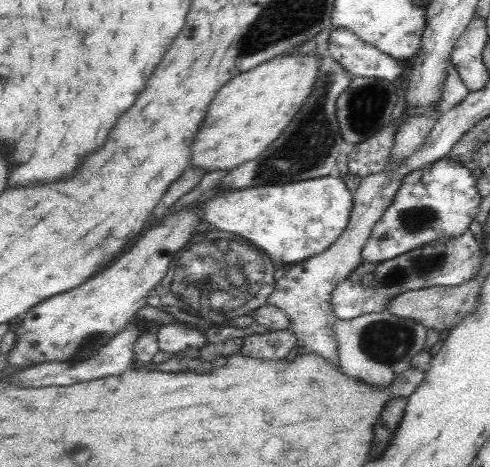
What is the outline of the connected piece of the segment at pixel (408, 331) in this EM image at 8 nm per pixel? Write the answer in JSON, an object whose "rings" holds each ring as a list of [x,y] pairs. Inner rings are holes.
{"rings":[[[364,313],[355,319],[337,320],[334,325],[339,350],[339,370],[350,378],[386,388],[410,367],[411,359],[420,355],[427,328],[411,319],[389,313]]]}

